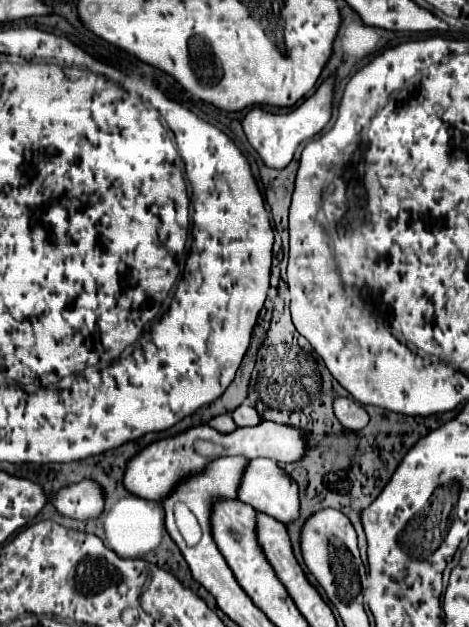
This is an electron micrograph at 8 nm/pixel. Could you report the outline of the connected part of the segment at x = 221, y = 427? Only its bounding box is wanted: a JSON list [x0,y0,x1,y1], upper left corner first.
[209,414,237,432]

